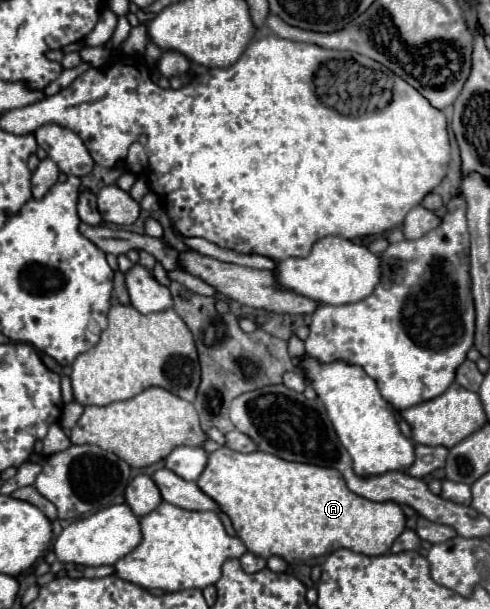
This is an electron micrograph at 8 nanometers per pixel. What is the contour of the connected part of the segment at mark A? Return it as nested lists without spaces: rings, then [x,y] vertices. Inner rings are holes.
[[[227,446],[217,448],[209,454],[207,468],[199,476],[197,486],[207,496],[211,496],[219,504],[219,508],[231,518],[237,536],[245,542],[249,552],[261,558],[281,556],[289,565],[325,556],[339,548],[349,548],[353,552],[361,552],[367,556],[379,556],[389,552],[395,538],[405,530],[405,514],[399,504],[373,502],[353,494],[347,488],[339,470],[315,464],[287,462],[279,456],[259,450],[251,454],[241,454]]]

